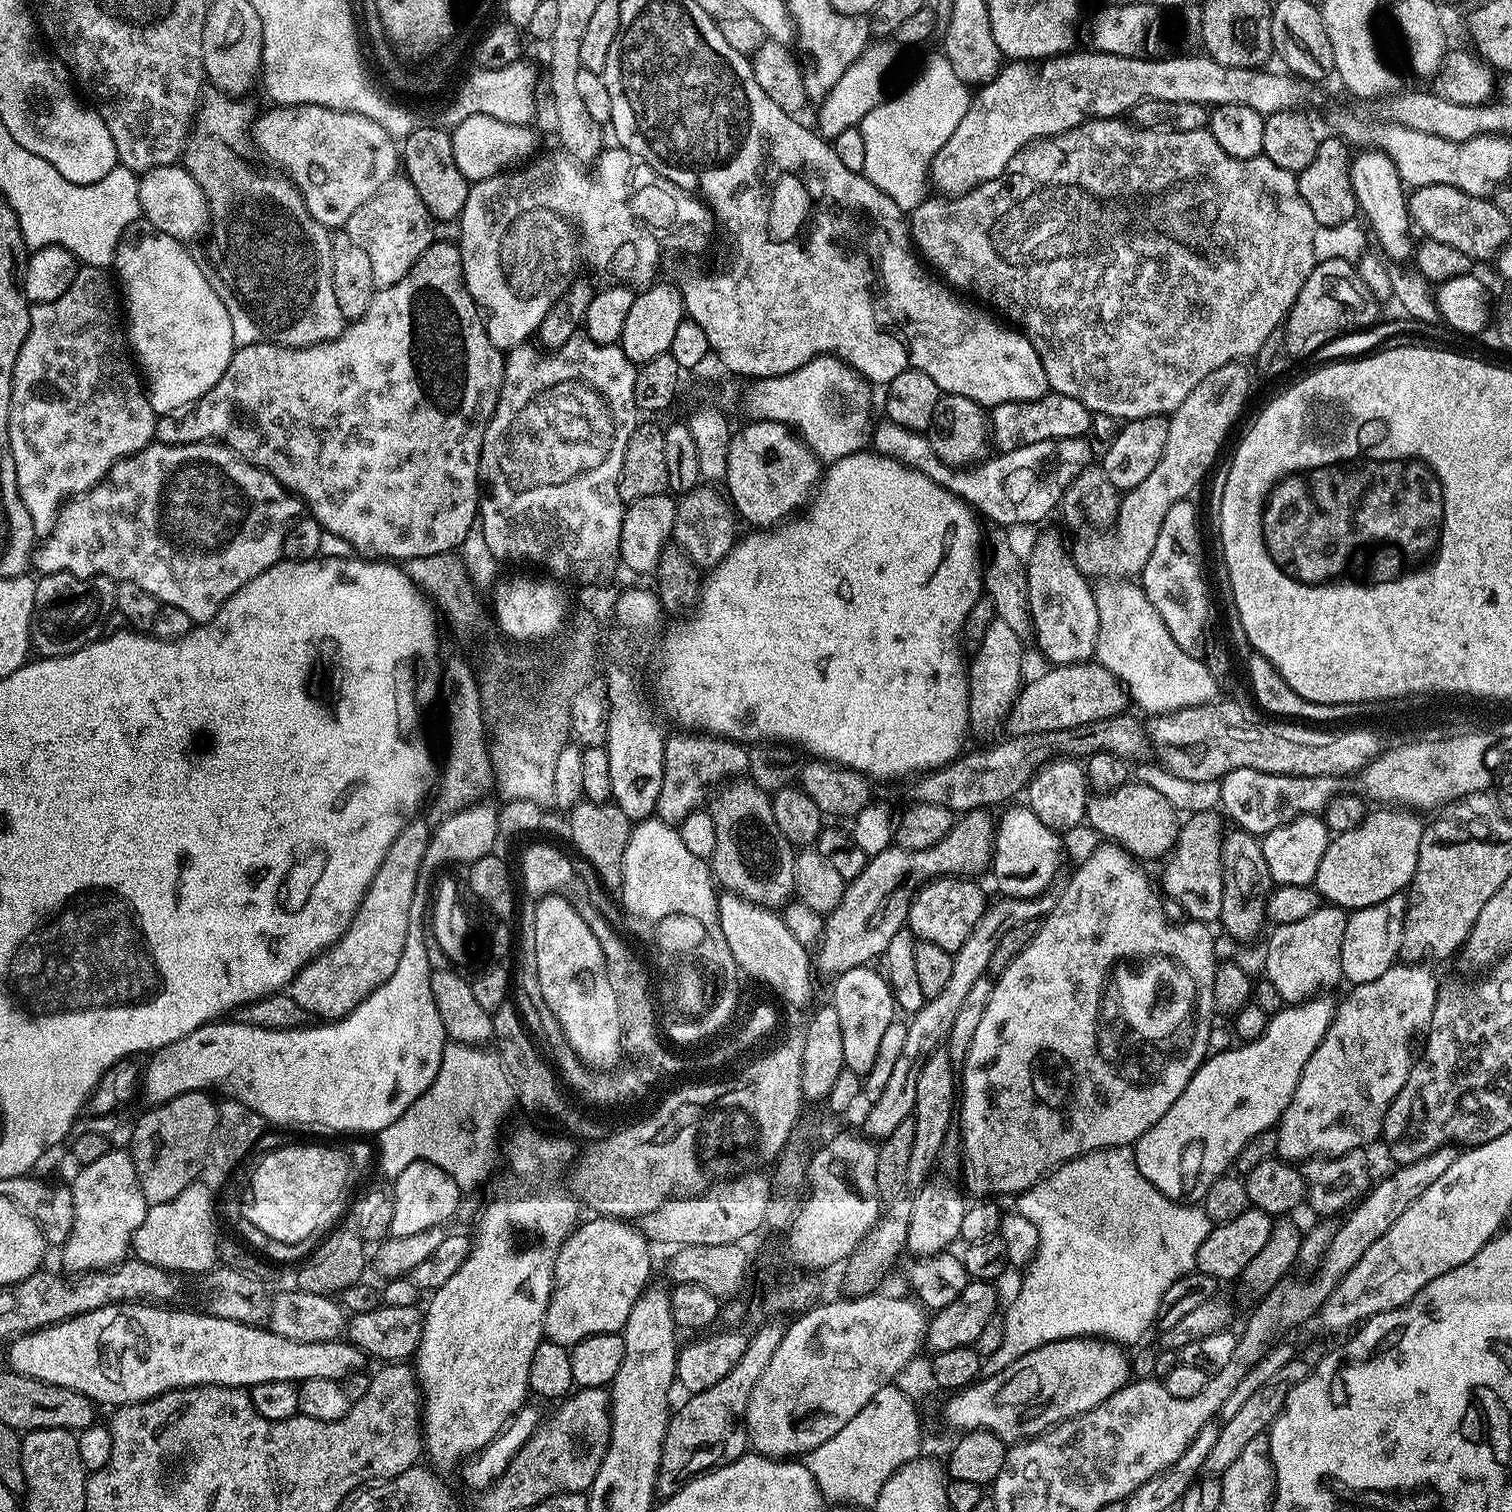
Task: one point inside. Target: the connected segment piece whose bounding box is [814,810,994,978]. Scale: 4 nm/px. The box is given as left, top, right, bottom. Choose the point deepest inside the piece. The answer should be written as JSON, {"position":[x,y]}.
{"position":[874,906]}

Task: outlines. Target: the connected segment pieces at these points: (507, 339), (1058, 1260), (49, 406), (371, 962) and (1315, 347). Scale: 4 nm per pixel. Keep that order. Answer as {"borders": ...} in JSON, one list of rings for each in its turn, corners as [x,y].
{"borders":[[[[619,146],[611,147],[605,147],[596,156],[589,172],[568,152],[557,150],[529,159],[519,170],[505,170],[469,187],[466,206],[458,217],[464,286],[477,308],[486,313],[488,337],[495,348],[521,347],[527,341],[524,339],[535,333],[562,293],[560,268],[570,271],[572,260],[584,259],[592,268],[608,268],[624,251],[620,256],[624,264],[657,263],[652,240],[657,234],[652,224],[642,222],[646,216],[638,214],[634,206],[634,196],[640,192],[640,166],[634,154]]],[[[1131,1147],[1123,1148],[1100,1148],[1096,1152],[1087,1152],[1085,1156],[1080,1156],[1076,1160],[1071,1160],[1061,1164],[1055,1172],[1047,1178],[1040,1180],[1034,1187],[1027,1188],[1025,1192],[1019,1193],[1015,1201],[1015,1211],[1021,1212],[1034,1226],[1038,1226],[1038,1250],[1036,1258],[1030,1265],[1030,1270],[1023,1273],[1024,1281],[1020,1284],[1020,1289],[1016,1292],[1016,1297],[1012,1300],[1012,1305],[1008,1309],[1003,1309],[1005,1320],[1005,1334],[1002,1337],[1002,1346],[998,1348],[996,1354],[990,1354],[982,1360],[980,1365],[981,1377],[1002,1374],[1006,1366],[1018,1362],[1022,1354],[1030,1354],[1030,1350],[1038,1350],[1038,1346],[1046,1346],[1050,1342],[1059,1340],[1075,1340],[1077,1338],[1103,1338],[1108,1342],[1115,1342],[1120,1346],[1129,1346],[1136,1344],[1148,1332],[1148,1327],[1153,1327],[1156,1311],[1162,1302],[1162,1294],[1170,1290],[1170,1286],[1179,1276],[1184,1276],[1187,1272],[1193,1271],[1196,1266],[1196,1255],[1198,1246],[1206,1242],[1206,1238],[1212,1233],[1212,1219],[1204,1213],[1203,1207],[1193,1206],[1188,1202],[1177,1202],[1170,1199],[1169,1196],[1163,1196],[1138,1170],[1136,1153]]],[[[81,267],[62,298],[31,305],[28,333],[14,362],[8,441],[14,458],[18,494],[40,538],[52,535],[61,509],[70,500],[90,491],[117,462],[141,452],[153,443],[156,435],[158,417],[150,406],[145,385],[130,355],[121,317],[120,320],[116,317],[118,292],[108,276],[105,269]]],[[[409,819],[378,866],[368,889],[361,898],[348,929],[335,940],[329,948],[324,949],[317,956],[313,956],[308,965],[292,979],[286,992],[292,996],[302,1010],[308,1012],[309,1017],[319,1018],[324,1022],[341,1020],[357,1008],[371,992],[378,990],[398,970],[398,962],[402,962],[402,950],[406,950],[406,934],[410,930],[410,902],[414,902],[416,883],[420,877],[422,858],[426,854],[430,824],[427,819]]],[[[1340,258],[1317,262],[1285,317],[1289,357],[1306,358],[1348,331],[1371,327],[1377,321],[1378,307],[1379,301],[1372,291],[1364,290],[1361,276],[1353,263]]]]}

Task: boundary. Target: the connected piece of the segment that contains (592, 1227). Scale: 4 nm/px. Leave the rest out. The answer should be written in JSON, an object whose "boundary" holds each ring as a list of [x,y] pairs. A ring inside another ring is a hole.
{"boundary":[[[597,1215],[596,1220],[588,1220],[573,1231],[569,1240],[564,1243],[554,1270],[552,1297],[544,1319],[544,1334],[556,1344],[571,1346],[582,1342],[588,1336],[603,1332],[619,1333],[634,1310],[634,1302],[649,1287],[652,1276],[652,1252],[650,1241],[639,1227],[631,1228],[631,1223],[620,1218]]]}

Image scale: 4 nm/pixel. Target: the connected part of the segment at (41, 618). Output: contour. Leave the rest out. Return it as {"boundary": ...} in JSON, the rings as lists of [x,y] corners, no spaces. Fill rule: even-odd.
{"boundary":[[[50,572],[41,575],[36,580],[34,590],[34,610],[30,622],[31,647],[36,648],[41,657],[65,656],[77,652],[93,640],[101,639],[109,620],[116,612],[116,585],[117,581],[108,576],[75,576],[69,572]]]}

